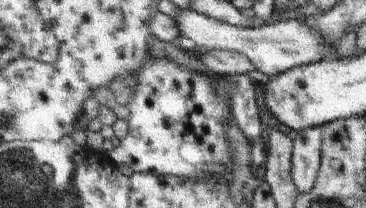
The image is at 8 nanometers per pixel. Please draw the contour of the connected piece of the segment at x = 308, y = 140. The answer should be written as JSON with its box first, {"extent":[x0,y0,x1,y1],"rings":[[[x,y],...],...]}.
{"extent":[290,127,321,192],"rings":[[[312,127],[297,131],[291,145],[290,179],[295,192],[309,192],[319,170],[321,133]]]}

